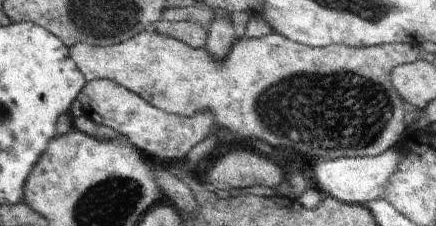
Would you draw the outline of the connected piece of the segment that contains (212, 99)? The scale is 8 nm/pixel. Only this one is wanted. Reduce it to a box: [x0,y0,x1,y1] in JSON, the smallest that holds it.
[69,31,420,160]

